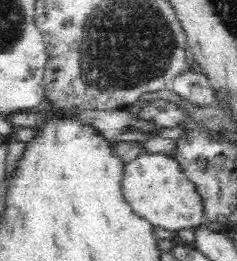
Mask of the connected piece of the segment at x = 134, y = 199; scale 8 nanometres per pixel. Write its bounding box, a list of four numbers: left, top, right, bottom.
[122,153,206,231]

